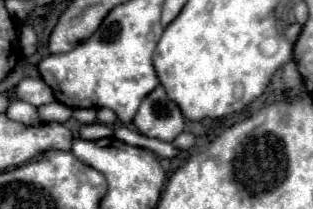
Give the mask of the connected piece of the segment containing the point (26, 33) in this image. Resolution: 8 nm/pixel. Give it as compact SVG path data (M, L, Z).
M33 22L31 24L21 24L21 28L19 28L19 44L21 44L21 50L23 50L25 56L35 54L35 50L37 50L37 34L33 30Z

